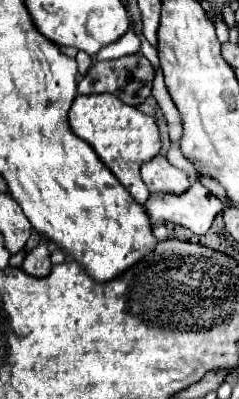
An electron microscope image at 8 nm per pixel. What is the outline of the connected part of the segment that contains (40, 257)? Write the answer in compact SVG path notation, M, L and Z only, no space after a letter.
M39 244L35 250L31 250L27 256L25 256L25 262L23 262L23 272L27 272L29 276L35 276L35 278L45 278L51 274L51 258L49 258L49 248L47 244Z

